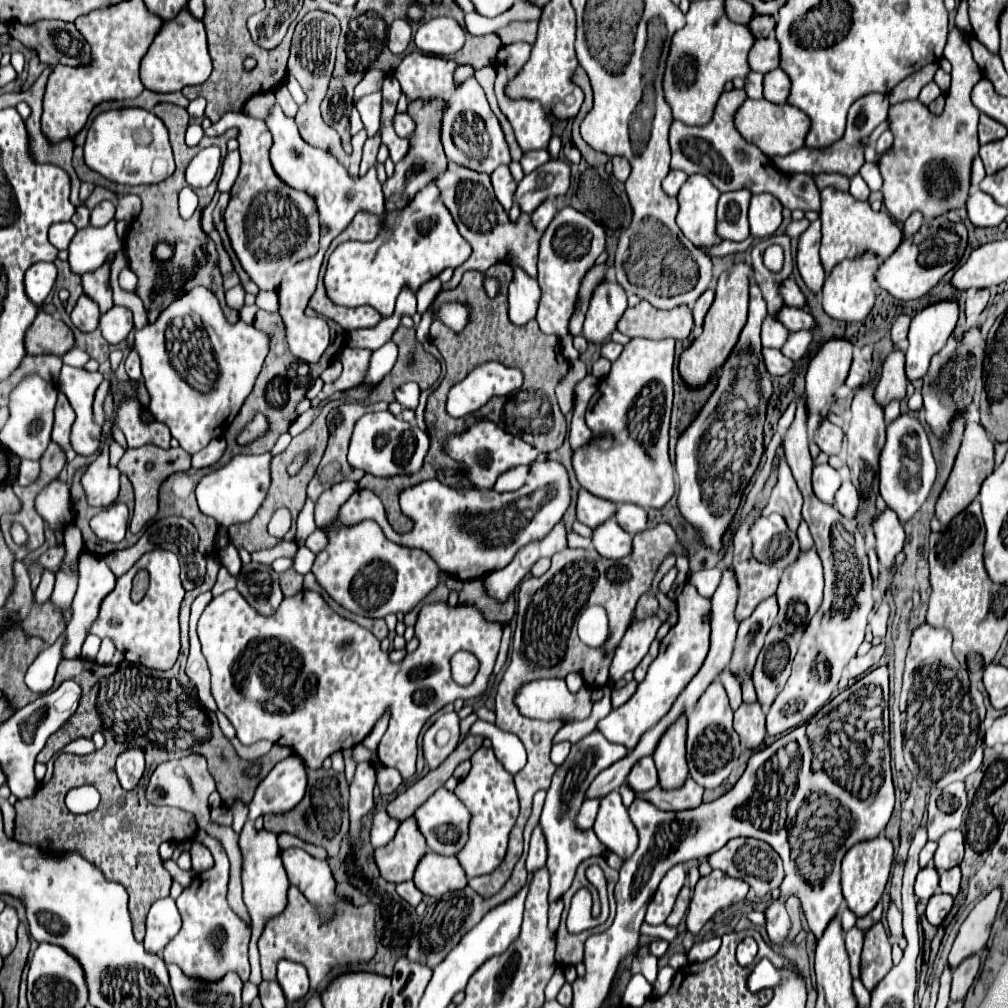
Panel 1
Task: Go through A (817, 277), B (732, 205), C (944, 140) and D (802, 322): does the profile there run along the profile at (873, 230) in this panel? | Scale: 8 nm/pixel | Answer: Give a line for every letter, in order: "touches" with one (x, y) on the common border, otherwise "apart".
A: touches (819, 248)
B: apart
C: touches (891, 216)
D: apart

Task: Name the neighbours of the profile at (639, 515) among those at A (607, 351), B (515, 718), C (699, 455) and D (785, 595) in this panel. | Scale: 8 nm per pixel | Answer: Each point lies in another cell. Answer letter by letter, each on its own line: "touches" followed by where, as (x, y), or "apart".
A: apart
B: touches (641, 531)
C: apart
D: apart

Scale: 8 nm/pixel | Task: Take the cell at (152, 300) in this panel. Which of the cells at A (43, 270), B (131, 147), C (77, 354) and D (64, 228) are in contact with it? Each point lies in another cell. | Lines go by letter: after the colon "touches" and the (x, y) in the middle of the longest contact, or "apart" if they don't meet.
A: apart
B: touches (137, 184)
C: apart
D: apart

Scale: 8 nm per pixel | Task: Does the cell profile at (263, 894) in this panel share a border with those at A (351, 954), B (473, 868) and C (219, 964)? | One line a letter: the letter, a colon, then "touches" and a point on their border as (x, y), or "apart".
A: touches (263, 929)
B: apart
C: touches (247, 951)

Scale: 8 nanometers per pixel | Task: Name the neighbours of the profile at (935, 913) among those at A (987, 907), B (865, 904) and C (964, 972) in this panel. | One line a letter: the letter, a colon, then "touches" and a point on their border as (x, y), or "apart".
A: apart
B: apart
C: apart

